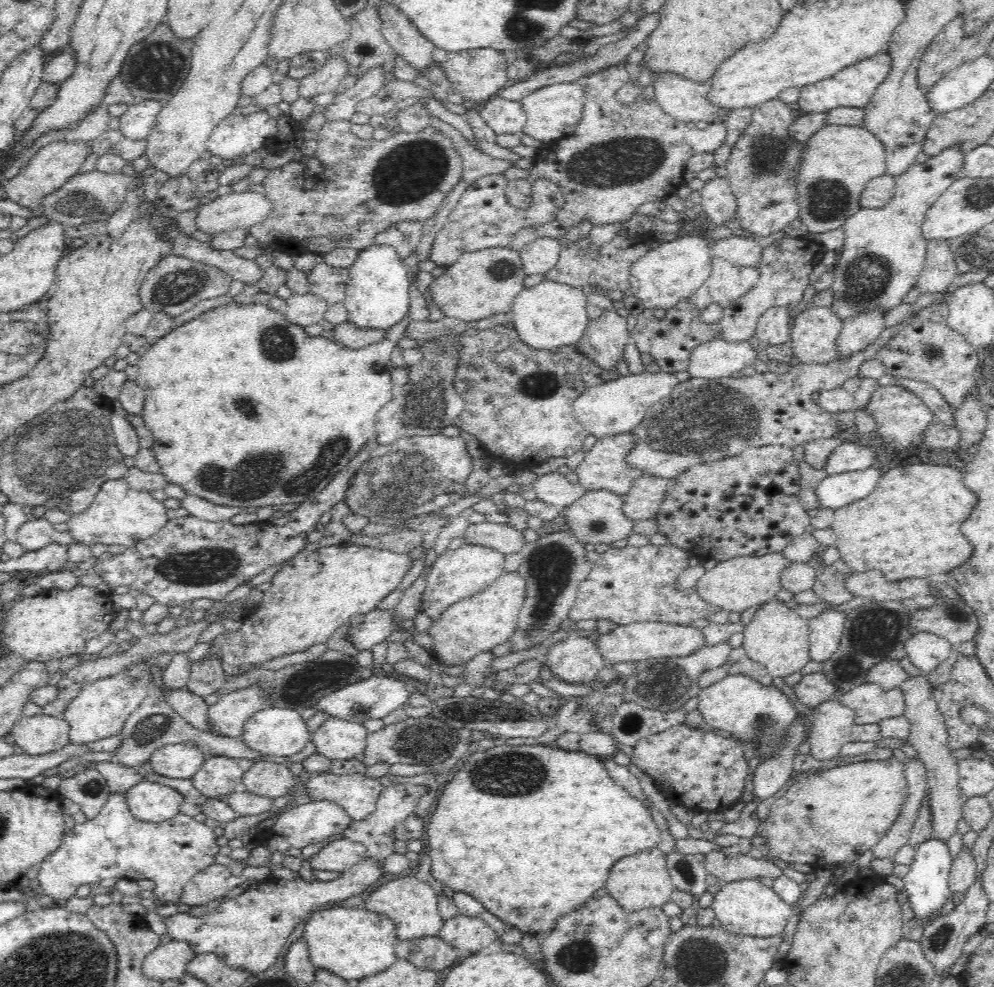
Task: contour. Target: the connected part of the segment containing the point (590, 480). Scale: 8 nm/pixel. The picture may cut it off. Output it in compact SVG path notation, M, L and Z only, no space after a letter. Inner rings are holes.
M632 432L606 435L599 438L595 445L586 452L584 459L575 470L579 483L588 491L609 490L621 496L628 494L632 484L638 478L645 476L642 470L632 468L626 462L626 456L630 454L633 446L634 435L632 435Z

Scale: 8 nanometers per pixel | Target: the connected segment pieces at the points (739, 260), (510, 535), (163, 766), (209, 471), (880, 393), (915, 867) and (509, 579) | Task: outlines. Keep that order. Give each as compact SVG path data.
M738 233L732 238L724 238L714 242L711 249L713 257L730 261L738 267L759 266L763 256L763 248L758 239L745 233Z
M483 521L468 526L464 532L465 542L473 545L489 546L502 554L519 553L525 545L524 534L509 523Z
M182 742L158 748L150 756L154 772L170 778L192 778L203 766L205 754L198 746Z
M230 301L227 304L208 310L197 318L174 328L162 336L148 348L143 356L139 356L138 370L134 381L145 390L145 404L142 416L148 430L153 436L153 448L159 464L159 472L169 484L181 486L186 493L200 496L214 504L236 506L244 510L249 506L273 506L278 504L289 509L308 500L316 493L323 491L344 468L348 467L351 459L377 435L377 414L379 410L392 400L396 392L392 386L391 372L394 370L390 354L396 344L403 338L407 327L411 324L410 315L392 326L387 336L366 346L352 349L344 344L330 340L328 335L308 336L303 328L290 322L282 310L270 309L267 304L239 304Z
M902 385L879 386L871 395L871 399L865 406L874 420L876 420L877 433L883 445L886 444L892 450L905 450L912 445L920 445L925 428L933 421L934 415L930 407L920 400L914 391L910 391Z
M930 838L916 849L913 863L910 865L908 873L903 877L903 888L906 890L907 900L911 904L914 916L918 920L932 918L932 914L936 910L940 910L940 906L944 906L944 902L948 902L952 893L949 889L952 862L948 845L941 840Z
M519 571L501 574L484 590L449 606L440 618L433 622L428 634L434 640L431 655L444 666L464 664L481 652L509 640L516 630L519 614L526 598L526 581Z

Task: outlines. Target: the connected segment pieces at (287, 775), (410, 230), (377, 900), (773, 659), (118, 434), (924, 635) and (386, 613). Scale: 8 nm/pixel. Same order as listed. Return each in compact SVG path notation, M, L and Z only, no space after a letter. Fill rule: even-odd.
M258 761L243 773L242 785L252 794L275 799L288 793L295 785L295 780L288 764Z
M398 222L380 232L375 239L379 246L392 246L397 250L399 258L404 261L415 252L421 242L425 222Z
M414 874L393 879L366 896L365 908L386 914L396 923L396 936L400 940L413 938L438 937L445 921L440 914L436 892L426 881L420 882Z
M778 599L763 604L745 626L742 648L746 656L764 665L772 677L800 673L810 662L809 619L802 618L794 609Z
M117 398L112 400L111 425L117 447L123 456L134 457L138 454L141 446L136 429L128 421L128 413Z
M931 632L914 633L904 645L910 662L920 669L922 676L927 676L936 667L939 668L954 647L945 638Z
M376 608L365 614L364 620L360 624L352 625L348 631L348 642L356 647L356 650L371 650L372 646L384 642L392 632L394 632L391 610L380 610Z

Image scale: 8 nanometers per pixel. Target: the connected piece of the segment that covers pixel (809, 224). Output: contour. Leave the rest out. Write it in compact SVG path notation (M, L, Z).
M826 124L806 142L802 164L796 174L797 198L800 206L799 220L802 228L814 234L828 234L842 229L846 220L861 210L860 195L867 182L886 173L886 153L882 141L864 126Z

